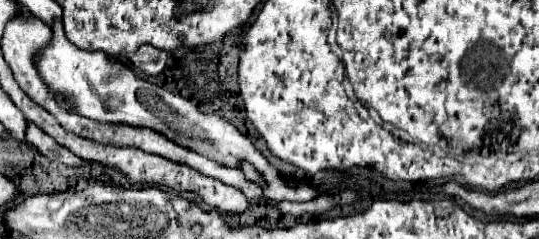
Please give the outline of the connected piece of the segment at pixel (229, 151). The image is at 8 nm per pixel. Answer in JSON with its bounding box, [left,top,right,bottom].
[35,18,319,202]

